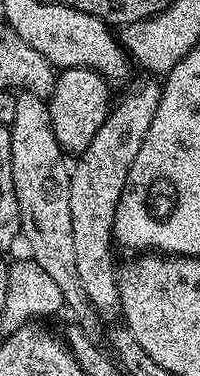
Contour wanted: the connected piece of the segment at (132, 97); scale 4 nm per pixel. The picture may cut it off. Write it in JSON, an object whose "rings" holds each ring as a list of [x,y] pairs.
{"rings":[[[157,82],[136,84],[119,103],[117,100],[113,104],[110,116],[104,121],[104,125],[100,125],[88,149],[81,152],[79,159],[82,160],[73,164],[70,171],[72,234],[77,276],[84,285],[84,291],[91,299],[94,310],[103,316],[118,317],[122,313],[116,266],[110,260],[114,214],[126,184],[128,169],[132,161],[136,161],[136,153],[140,153],[144,137],[148,137],[148,129],[152,125],[152,117],[156,117],[156,105],[161,96],[162,88]]]}

